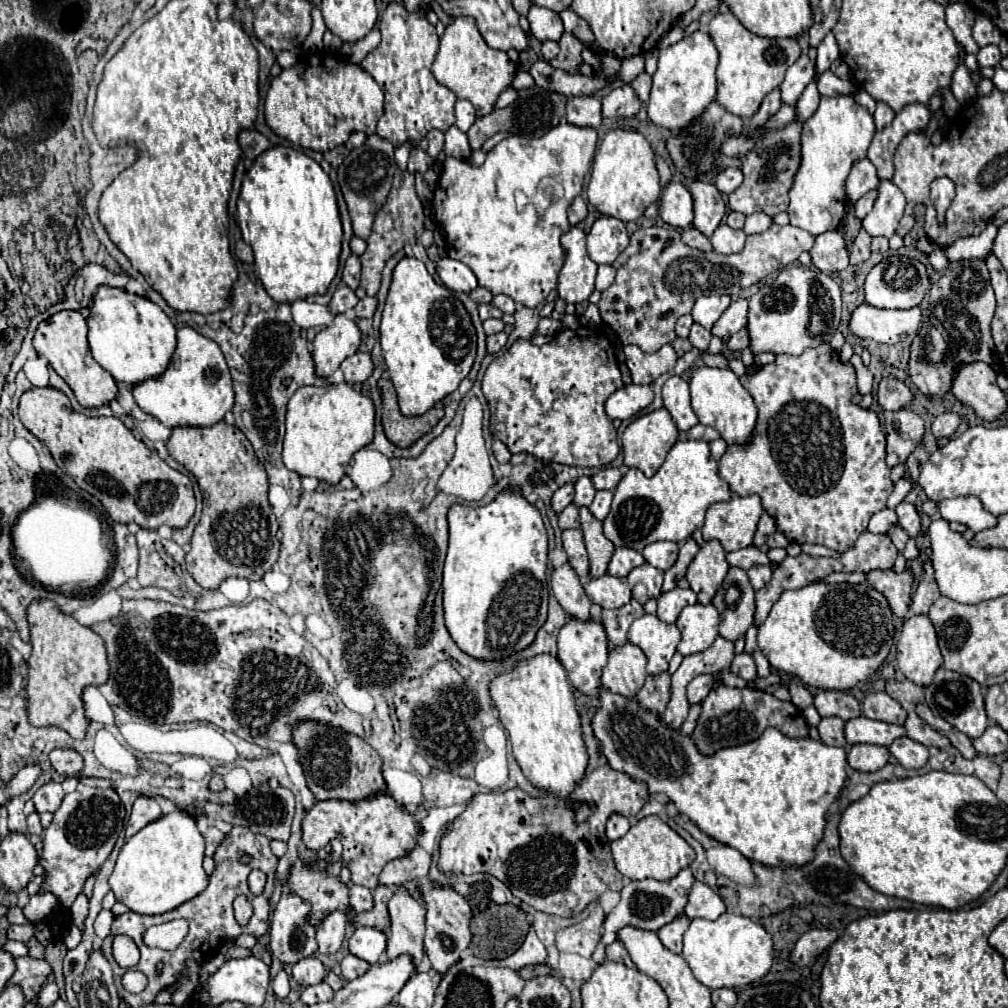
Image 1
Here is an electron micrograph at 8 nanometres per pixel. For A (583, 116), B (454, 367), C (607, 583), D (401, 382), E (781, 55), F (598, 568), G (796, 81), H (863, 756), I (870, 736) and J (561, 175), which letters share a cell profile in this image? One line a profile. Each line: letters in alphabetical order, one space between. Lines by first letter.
A
B D
C
E
F
G
H
I
J

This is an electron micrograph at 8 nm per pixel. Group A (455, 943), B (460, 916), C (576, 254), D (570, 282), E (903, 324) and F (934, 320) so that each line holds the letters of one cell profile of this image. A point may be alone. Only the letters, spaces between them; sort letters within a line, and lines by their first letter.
A B
C D
E
F

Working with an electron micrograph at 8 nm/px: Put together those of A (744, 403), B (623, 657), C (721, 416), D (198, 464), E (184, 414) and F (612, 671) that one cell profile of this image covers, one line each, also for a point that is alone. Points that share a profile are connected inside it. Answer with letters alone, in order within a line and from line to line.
A C
B F
D
E

